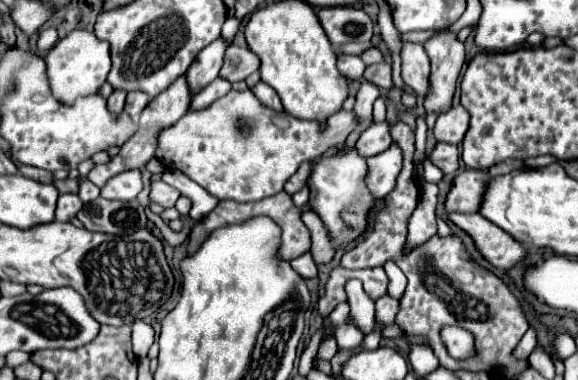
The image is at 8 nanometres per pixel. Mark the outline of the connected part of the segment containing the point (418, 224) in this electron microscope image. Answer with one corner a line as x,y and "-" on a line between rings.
424,183
418,205
408,219
408,241
404,246
404,252
416,249
416,245
418,247
424,245
430,237
436,235
436,215
434,215
436,199
438,187
434,183

